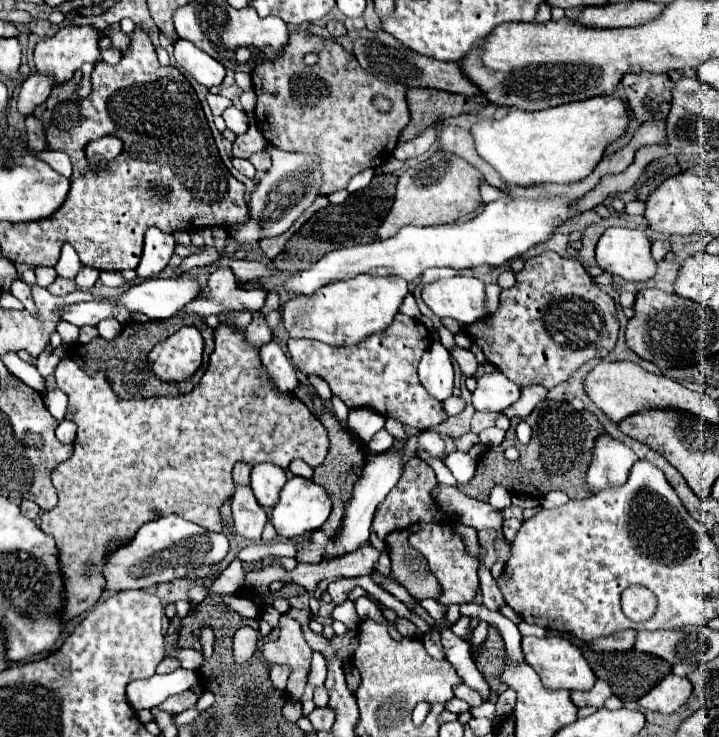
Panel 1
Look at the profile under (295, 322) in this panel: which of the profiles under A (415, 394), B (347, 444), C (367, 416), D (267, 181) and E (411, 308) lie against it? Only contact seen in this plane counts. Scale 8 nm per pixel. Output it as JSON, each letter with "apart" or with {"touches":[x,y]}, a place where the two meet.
{"A":{"touches":[345,345]},"B":"apart","C":"apart","D":"apart","E":{"touches":[402,301]}}

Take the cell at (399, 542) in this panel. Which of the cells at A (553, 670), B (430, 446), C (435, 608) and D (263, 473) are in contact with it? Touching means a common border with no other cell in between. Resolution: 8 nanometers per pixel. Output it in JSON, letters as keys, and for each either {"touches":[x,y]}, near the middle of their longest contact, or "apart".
{"A":"apart","B":"apart","C":{"touches":[428,597]},"D":"apart"}

